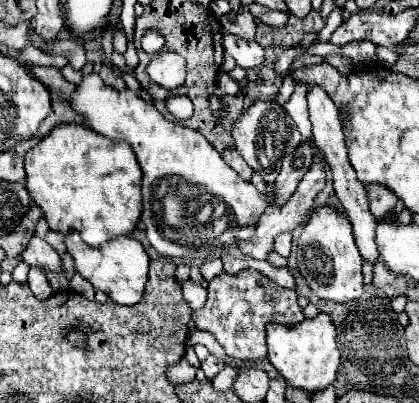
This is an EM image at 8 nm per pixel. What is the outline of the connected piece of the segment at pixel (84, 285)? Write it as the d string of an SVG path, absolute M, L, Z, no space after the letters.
M78 272L70 278L70 288L76 290L76 292L80 292L84 298L90 298L90 300L98 300L98 302L106 302L108 300L108 296L104 292L96 290L86 278L78 276Z

